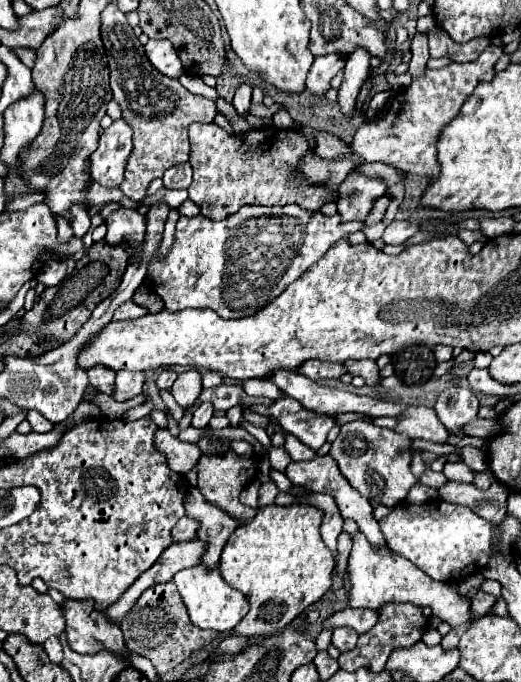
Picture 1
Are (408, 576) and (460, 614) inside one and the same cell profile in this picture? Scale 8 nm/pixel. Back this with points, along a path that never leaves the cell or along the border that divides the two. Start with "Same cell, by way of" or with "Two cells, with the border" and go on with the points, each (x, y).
Same cell, by way of (435, 596)

